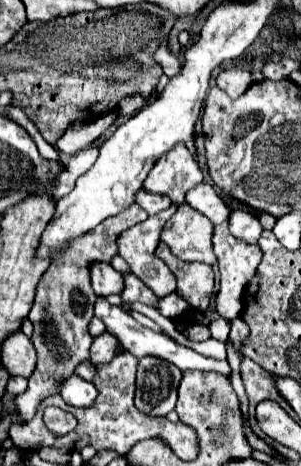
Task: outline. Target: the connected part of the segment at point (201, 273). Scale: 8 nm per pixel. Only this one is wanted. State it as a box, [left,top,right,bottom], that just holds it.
[155,243,213,323]

